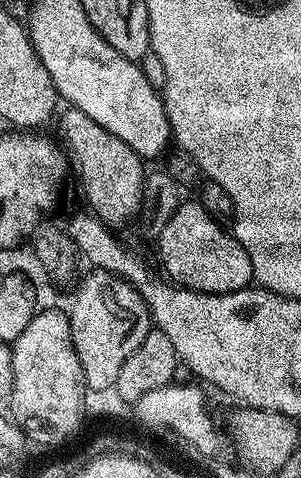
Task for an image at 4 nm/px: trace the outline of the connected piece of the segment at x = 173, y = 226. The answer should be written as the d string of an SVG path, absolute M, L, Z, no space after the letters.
M183 202L178 205L176 214L168 218L168 226L156 237L158 244L158 256L162 259L162 268L167 272L169 279L175 285L190 288L194 292L211 292L212 294L224 294L225 292L235 292L241 288L251 287L254 280L252 262L248 254L240 246L240 242L235 240L229 231L226 232L219 221L210 217L202 205L197 202Z

